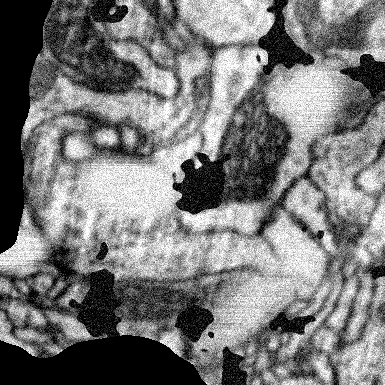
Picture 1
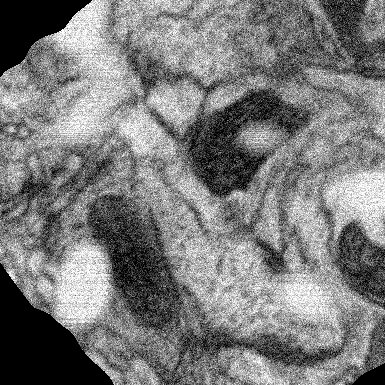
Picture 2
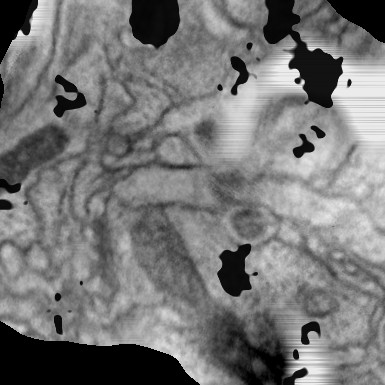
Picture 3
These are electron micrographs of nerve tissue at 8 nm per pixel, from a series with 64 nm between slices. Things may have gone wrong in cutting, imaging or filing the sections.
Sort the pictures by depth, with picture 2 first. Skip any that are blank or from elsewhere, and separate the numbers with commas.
2, 1, 3

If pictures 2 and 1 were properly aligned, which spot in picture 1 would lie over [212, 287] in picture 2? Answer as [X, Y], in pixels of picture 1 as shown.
[121, 246]

